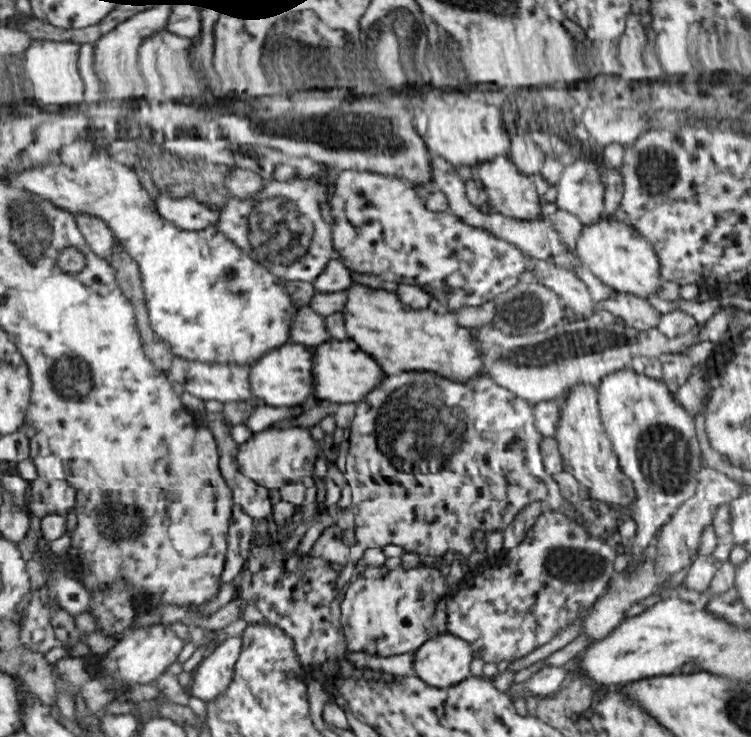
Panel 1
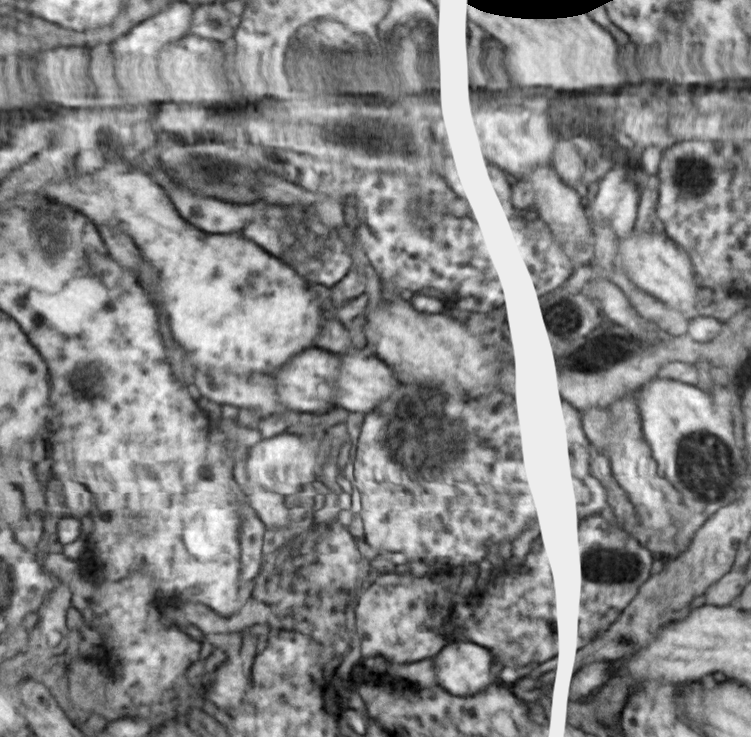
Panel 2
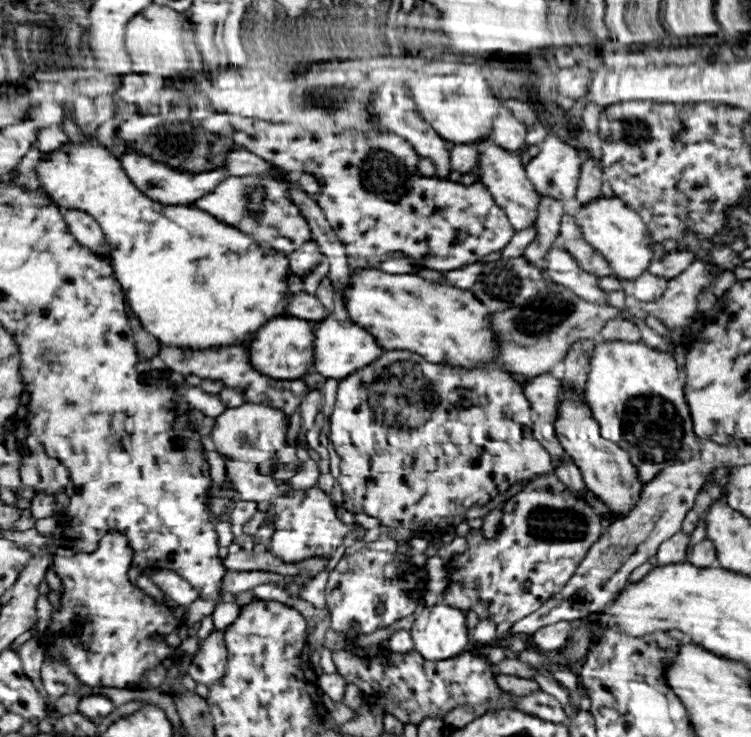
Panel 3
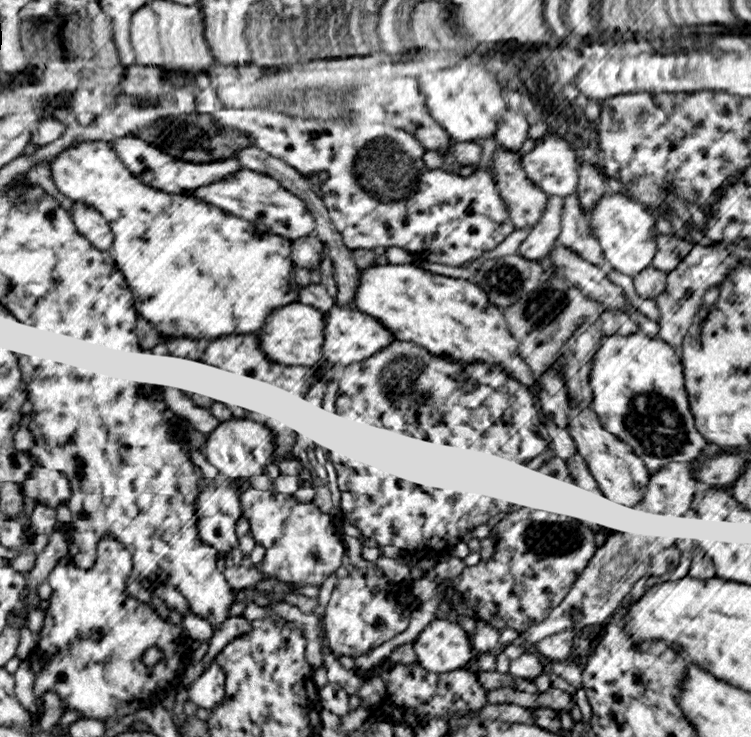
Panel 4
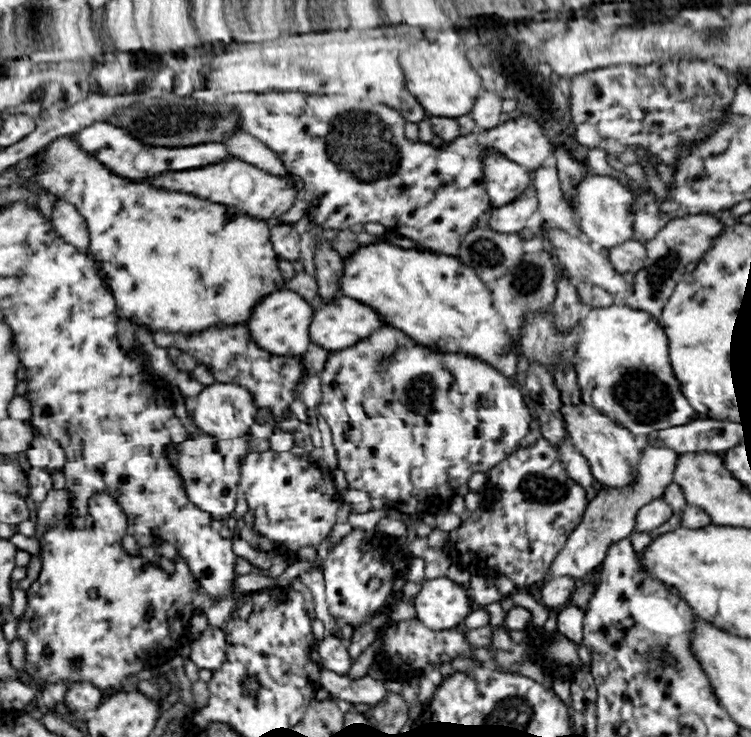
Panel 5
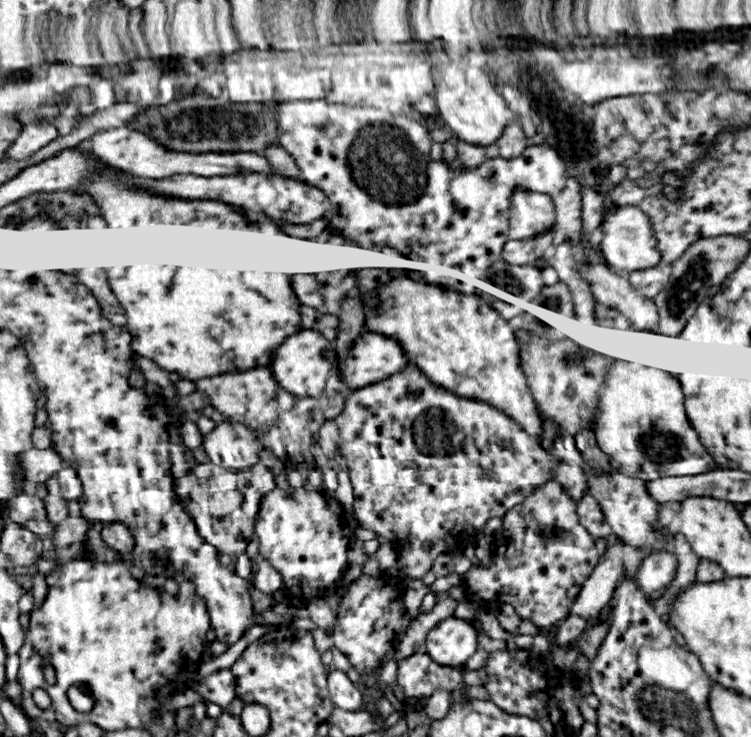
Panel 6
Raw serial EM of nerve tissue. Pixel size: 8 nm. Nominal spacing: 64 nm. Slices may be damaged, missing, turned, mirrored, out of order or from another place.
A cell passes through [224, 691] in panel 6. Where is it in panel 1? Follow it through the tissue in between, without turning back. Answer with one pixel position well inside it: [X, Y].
[214, 676]

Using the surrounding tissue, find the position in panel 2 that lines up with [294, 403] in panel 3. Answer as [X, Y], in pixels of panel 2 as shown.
[321, 437]

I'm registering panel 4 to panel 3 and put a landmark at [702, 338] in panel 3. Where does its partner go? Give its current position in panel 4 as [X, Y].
[704, 331]

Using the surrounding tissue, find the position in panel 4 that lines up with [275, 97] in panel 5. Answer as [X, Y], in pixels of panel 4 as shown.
[300, 120]

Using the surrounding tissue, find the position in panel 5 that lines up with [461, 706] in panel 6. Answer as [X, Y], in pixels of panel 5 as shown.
[456, 669]

